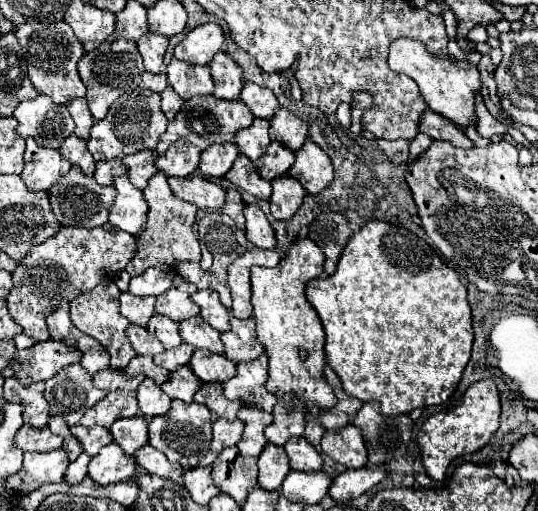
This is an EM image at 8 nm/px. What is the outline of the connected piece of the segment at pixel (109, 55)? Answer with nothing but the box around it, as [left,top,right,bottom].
[78,33,144,121]

